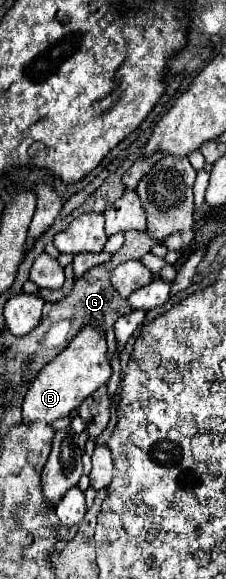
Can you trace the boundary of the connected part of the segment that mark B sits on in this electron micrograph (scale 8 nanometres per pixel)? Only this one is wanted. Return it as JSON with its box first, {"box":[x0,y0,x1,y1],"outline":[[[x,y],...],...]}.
{"box":[22,327,110,425],"outline":[[[84,327],[72,343],[50,361],[30,383],[30,389],[22,403],[22,421],[46,421],[52,425],[56,419],[70,415],[80,403],[100,389],[110,379],[110,363],[106,361],[106,339],[104,333],[92,327]]]}

